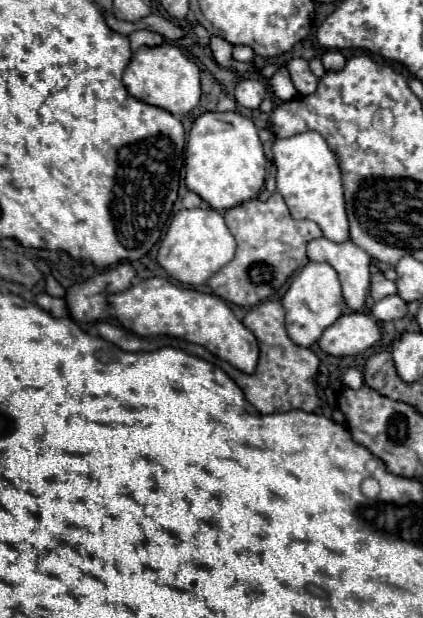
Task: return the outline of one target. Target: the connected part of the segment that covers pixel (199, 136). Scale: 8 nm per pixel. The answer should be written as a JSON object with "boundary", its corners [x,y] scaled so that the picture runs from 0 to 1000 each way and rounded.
{"boundary":[[[482,183],[449,209],[440,235],[440,303],[468,312],[501,338],[534,341],[605,322],[624,303],[629,251],[605,202],[567,183]]]}

